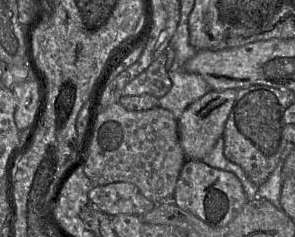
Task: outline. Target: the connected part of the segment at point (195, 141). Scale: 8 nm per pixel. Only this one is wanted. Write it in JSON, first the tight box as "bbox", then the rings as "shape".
{"bbox":[178,89,237,160],"shape":[[[237,89],[211,90],[189,105],[178,119],[178,138],[186,159],[202,160],[223,136],[224,126],[237,96]]]}

